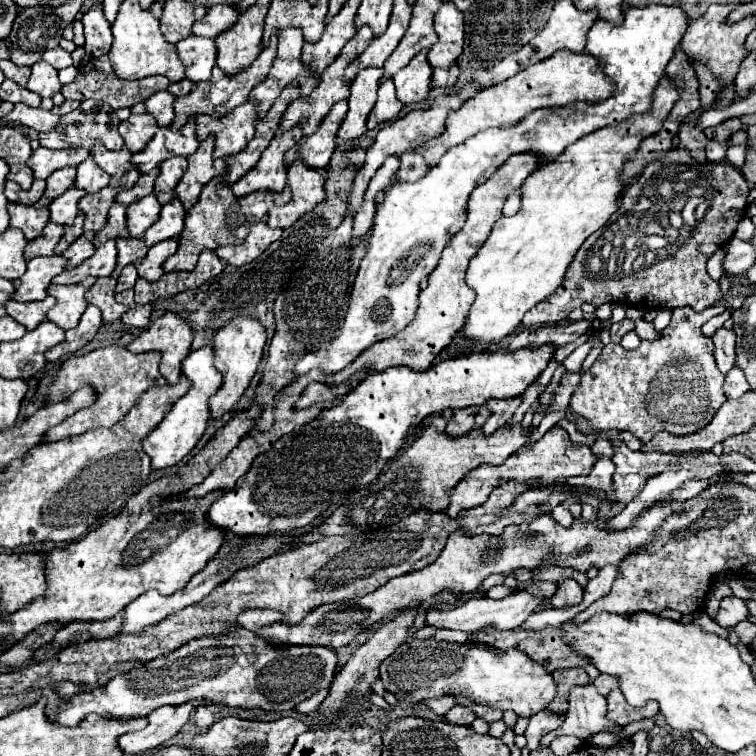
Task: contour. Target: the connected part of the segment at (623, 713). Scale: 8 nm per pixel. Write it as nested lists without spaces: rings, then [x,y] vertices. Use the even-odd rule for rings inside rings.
[[[614,689],[612,693],[608,693],[606,699],[608,699],[608,715],[606,717],[610,721],[614,721],[616,725],[628,725],[632,721],[654,717],[658,713],[658,703],[654,703],[654,701],[650,701],[646,707],[632,709],[632,705],[626,703],[620,689]]]

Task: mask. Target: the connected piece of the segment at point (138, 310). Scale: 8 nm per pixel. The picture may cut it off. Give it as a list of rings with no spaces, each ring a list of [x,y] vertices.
[[[136,305],[134,309],[128,309],[122,315],[122,323],[128,327],[146,327],[150,323],[150,313],[152,313],[152,305]]]

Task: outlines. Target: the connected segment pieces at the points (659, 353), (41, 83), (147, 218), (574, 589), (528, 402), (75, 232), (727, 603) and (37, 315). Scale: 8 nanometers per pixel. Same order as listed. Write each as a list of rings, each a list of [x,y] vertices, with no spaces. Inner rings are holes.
[[[720,303],[704,309],[704,311],[694,311],[688,307],[680,307],[672,311],[672,319],[668,327],[662,331],[660,339],[656,341],[642,341],[638,349],[626,351],[622,345],[606,345],[600,353],[600,357],[594,361],[594,365],[582,373],[580,385],[572,393],[570,399],[570,411],[584,417],[592,429],[598,431],[630,431],[636,435],[642,443],[648,443],[656,433],[668,431],[672,435],[692,435],[704,425],[708,425],[714,417],[714,413],[720,409],[720,405],[726,401],[726,395],[722,391],[724,385],[724,375],[716,367],[714,355],[712,355],[712,339],[702,335],[702,325],[724,313],[726,307]]]
[[[38,61],[32,65],[32,75],[28,79],[28,89],[32,93],[38,93],[40,97],[54,97],[60,87],[62,83],[58,81],[58,71],[50,63]]]
[[[150,193],[148,197],[136,201],[136,205],[130,205],[128,211],[126,211],[126,225],[128,225],[130,235],[138,237],[150,225],[154,225],[160,217],[160,209],[162,209],[162,205],[158,203],[154,193]]]
[[[566,579],[560,583],[556,595],[550,599],[552,607],[560,609],[560,607],[570,607],[570,605],[578,605],[582,601],[582,585],[578,585],[578,581],[574,579]]]
[[[535,381],[526,389],[526,391],[521,396],[523,402],[520,404],[512,419],[507,423],[508,425],[515,425],[522,421],[525,413],[531,407],[531,405],[538,400],[539,397],[539,384],[538,381]]]
[[[80,213],[80,215],[76,217],[76,221],[64,229],[64,235],[62,235],[60,243],[58,243],[58,247],[54,249],[56,255],[62,255],[62,253],[68,249],[68,245],[70,245],[72,241],[76,241],[76,239],[82,235],[82,223],[84,223],[84,215]]]
[[[732,595],[732,597],[722,599],[720,609],[718,609],[714,621],[716,621],[720,627],[726,629],[726,627],[734,627],[734,625],[738,625],[740,621],[744,621],[746,615],[748,615],[748,609],[746,609],[744,601]]]
[[[46,297],[42,301],[32,301],[32,303],[20,303],[20,301],[10,299],[4,303],[4,309],[12,319],[16,319],[20,325],[24,325],[28,331],[32,331],[44,321],[46,311],[52,309],[54,303],[56,303],[54,297]]]

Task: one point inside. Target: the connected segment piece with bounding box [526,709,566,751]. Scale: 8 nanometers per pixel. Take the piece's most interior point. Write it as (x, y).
(544, 721)

